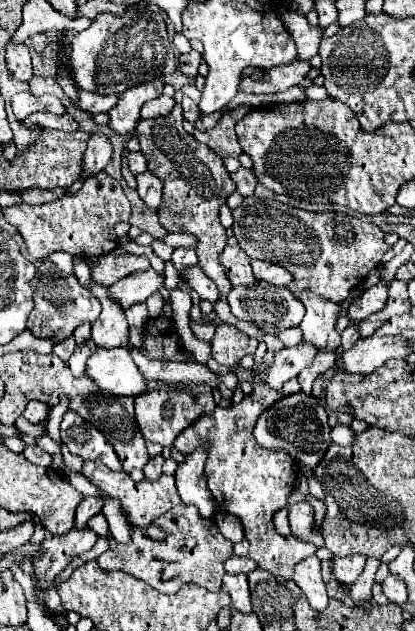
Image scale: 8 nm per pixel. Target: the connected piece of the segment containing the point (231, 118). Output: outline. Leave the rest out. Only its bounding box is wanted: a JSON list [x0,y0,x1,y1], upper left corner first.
[194,104,252,158]

